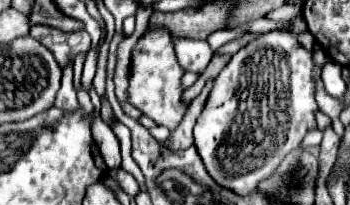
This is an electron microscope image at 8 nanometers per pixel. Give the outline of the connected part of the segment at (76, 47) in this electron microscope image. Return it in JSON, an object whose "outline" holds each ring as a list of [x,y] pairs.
{"outline":[[[35,25],[31,27],[29,35],[41,41],[55,55],[55,61],[59,63],[61,69],[73,63],[79,53],[89,53],[91,49],[91,37],[85,31],[65,33],[59,29],[45,27],[45,25]]]}

